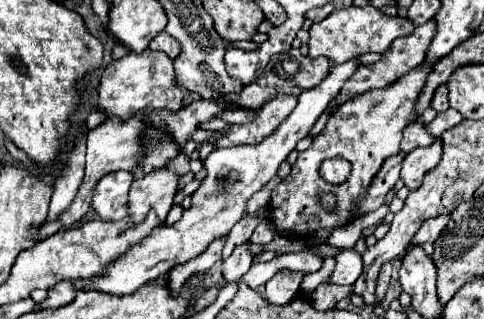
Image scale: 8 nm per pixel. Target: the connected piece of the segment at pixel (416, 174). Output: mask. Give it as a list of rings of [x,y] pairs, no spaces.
[[[439,138],[431,146],[423,146],[423,148],[419,146],[411,150],[401,162],[401,178],[405,180],[405,186],[411,190],[419,188],[423,176],[439,164],[441,154],[443,154],[443,144]]]

